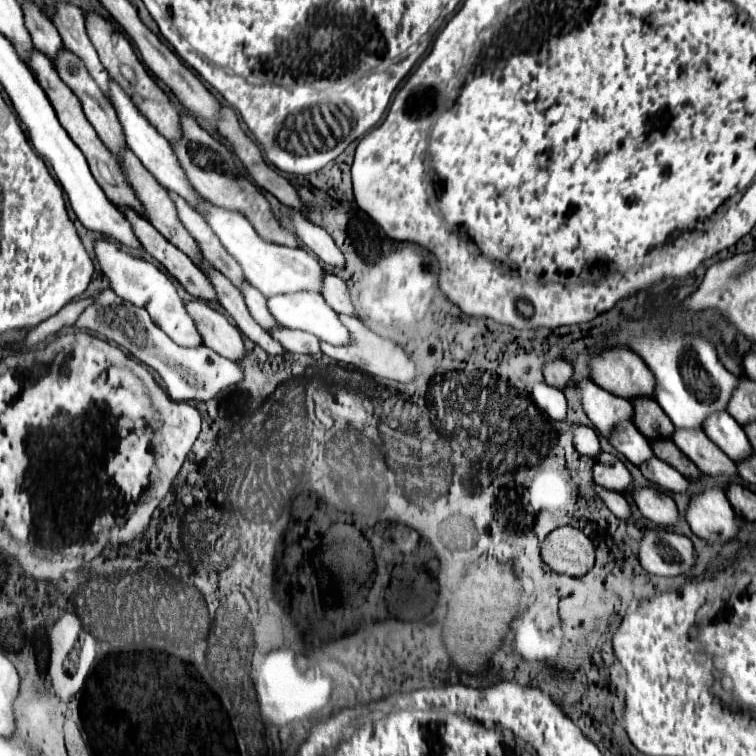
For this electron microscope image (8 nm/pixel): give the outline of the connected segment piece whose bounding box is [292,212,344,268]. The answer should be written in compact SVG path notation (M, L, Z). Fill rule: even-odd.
M296 212L292 216L292 230L298 236L298 240L302 240L302 244L312 250L322 262L334 266L334 268L342 268L344 266L344 254L340 252L340 248L334 244L332 236L320 228L310 224L300 212Z

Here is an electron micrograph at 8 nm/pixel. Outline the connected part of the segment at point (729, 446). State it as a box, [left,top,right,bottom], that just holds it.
[704,412,754,462]

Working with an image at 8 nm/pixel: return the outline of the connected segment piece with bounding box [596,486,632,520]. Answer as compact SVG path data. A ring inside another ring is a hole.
M596 486L596 492L600 494L600 498L606 502L606 506L610 508L610 512L616 516L616 518L622 518L622 520L628 520L632 516L630 512L630 504L626 502L626 498L618 492L612 492L612 490L606 490L602 486Z

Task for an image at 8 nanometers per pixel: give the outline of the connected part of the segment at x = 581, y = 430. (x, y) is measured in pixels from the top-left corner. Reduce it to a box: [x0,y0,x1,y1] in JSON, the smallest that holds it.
[574,426,602,460]

